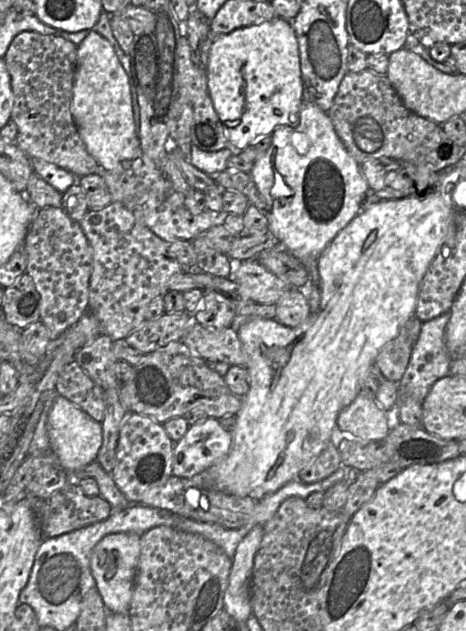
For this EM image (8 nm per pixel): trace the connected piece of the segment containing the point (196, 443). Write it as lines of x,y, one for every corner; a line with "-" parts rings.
208,417
190,425
173,447
173,474
192,478
223,460
229,453
232,435
218,419

